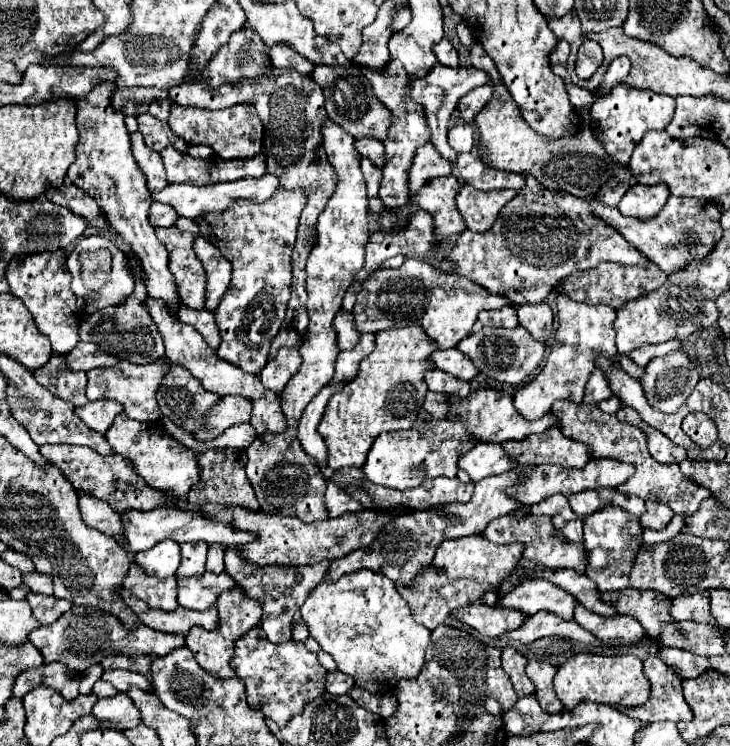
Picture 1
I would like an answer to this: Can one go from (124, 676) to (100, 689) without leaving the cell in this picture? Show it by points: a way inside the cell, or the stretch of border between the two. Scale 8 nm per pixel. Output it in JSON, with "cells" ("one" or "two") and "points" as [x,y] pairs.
{"cells":"two","points":[[101,679],[104,679],[105,681],[112,683],[114,687],[116,687],[117,692]]}

